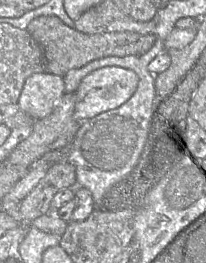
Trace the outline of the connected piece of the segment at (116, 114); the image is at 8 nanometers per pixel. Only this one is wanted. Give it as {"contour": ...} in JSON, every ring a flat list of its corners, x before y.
{"contour":[[158,38,156,44,154,43,145,54,96,59,80,68,69,70,63,76,66,93,75,93,85,76,107,66,133,70,139,77,137,89,129,100,116,109,82,122,65,150,65,160,75,167,78,186,90,191,96,207,101,206,107,191,133,170,141,156,148,140,156,108,161,101,156,93,155,75,148,70,148,65,158,54,165,51,167,51,165,40]]}

